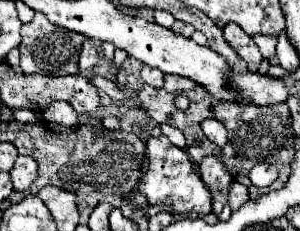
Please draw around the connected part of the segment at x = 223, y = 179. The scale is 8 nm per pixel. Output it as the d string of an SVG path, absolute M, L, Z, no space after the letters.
M209 154L209 156L203 158L203 162L197 166L197 172L199 172L201 180L213 192L213 214L219 214L221 208L227 204L227 190L229 190L229 184L233 180L231 172L213 154Z

